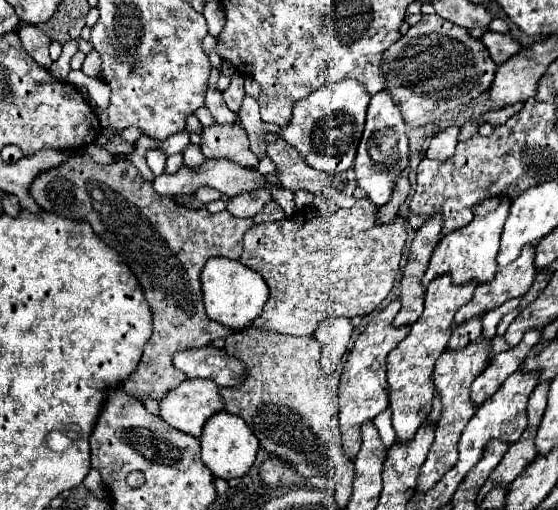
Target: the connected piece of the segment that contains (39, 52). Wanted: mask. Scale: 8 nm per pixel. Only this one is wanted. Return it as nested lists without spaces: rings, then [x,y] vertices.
[[[26,25],[20,29],[18,34],[25,50],[36,62],[50,68],[53,63],[49,55],[50,39],[37,26]]]

